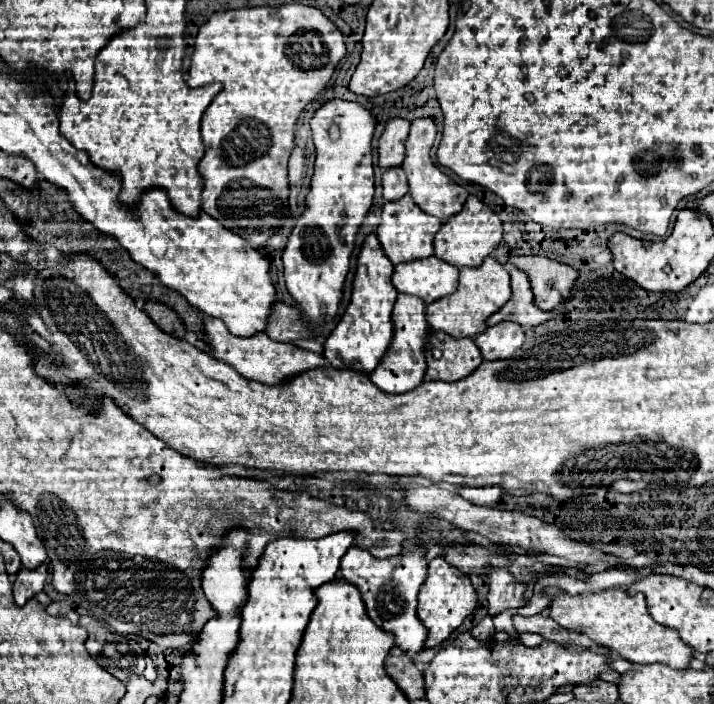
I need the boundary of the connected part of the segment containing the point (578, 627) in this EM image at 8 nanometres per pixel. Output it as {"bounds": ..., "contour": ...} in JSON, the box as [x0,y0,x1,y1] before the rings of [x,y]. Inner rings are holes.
{"bounds":[550,588,694,668],"contour":[[[610,588],[600,594],[582,594],[570,596],[564,592],[556,592],[550,616],[566,630],[582,632],[604,648],[618,652],[624,660],[632,664],[654,664],[664,662],[674,668],[688,668],[694,650],[684,644],[676,630],[660,626],[652,620],[646,610],[646,600],[642,594],[630,596],[622,588]]]}

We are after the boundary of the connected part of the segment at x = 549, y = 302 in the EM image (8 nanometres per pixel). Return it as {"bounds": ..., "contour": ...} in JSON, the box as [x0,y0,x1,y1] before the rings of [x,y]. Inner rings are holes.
{"bounds":[510,256,580,310],"contour":[[[518,256],[510,258],[510,264],[522,268],[530,276],[534,302],[542,310],[554,310],[558,304],[568,300],[570,290],[580,276],[572,266],[544,256]]]}

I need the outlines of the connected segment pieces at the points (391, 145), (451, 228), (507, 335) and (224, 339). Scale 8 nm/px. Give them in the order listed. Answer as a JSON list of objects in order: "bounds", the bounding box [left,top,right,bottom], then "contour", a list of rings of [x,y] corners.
[{"bounds":[378,118,410,168],"contour":[[[394,118],[386,124],[386,130],[380,138],[378,146],[378,164],[382,168],[396,168],[402,166],[406,156],[406,138],[408,138],[410,122],[402,118]]]},{"bounds":[434,196,502,268],"contour":[[[470,196],[466,200],[462,212],[458,212],[458,216],[452,216],[438,230],[438,234],[434,238],[434,256],[438,256],[440,260],[444,260],[456,268],[464,268],[464,266],[476,268],[484,262],[486,256],[492,256],[492,252],[498,248],[500,240],[502,240],[500,218],[476,196]]]},{"bounds":[474,322,524,360],"contour":[[[500,322],[476,336],[474,342],[484,360],[506,360],[524,344],[524,330],[516,322]]]},{"bounds":[204,318,328,384],"contour":[[[206,318],[204,324],[204,332],[210,344],[210,352],[216,360],[230,364],[232,368],[236,368],[244,378],[262,382],[262,384],[284,384],[286,380],[292,380],[294,376],[314,370],[314,368],[324,368],[328,362],[324,356],[308,352],[308,350],[300,350],[292,344],[282,344],[282,342],[274,342],[270,340],[264,332],[252,336],[252,338],[240,338],[240,336],[232,336],[228,332],[228,328],[224,326],[222,320],[218,318]]]}]

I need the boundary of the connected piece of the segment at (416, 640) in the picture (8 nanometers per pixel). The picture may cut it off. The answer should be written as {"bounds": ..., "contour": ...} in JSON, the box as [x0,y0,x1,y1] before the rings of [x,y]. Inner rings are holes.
{"bounds":[340,548,428,652],"contour":[[[350,548],[340,562],[340,578],[358,588],[364,608],[372,622],[386,632],[394,634],[394,646],[404,652],[418,652],[426,642],[426,630],[416,616],[416,596],[426,580],[428,558],[422,552],[406,552],[406,556],[394,556],[390,560],[374,560],[370,552]]]}

